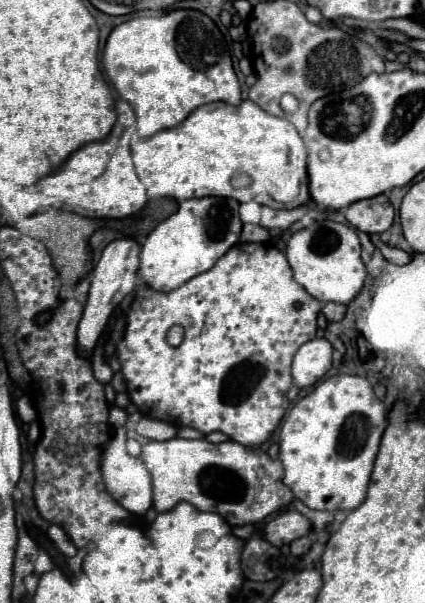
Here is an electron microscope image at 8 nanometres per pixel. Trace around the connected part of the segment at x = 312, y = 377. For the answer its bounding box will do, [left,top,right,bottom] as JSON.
[293,339,333,389]

